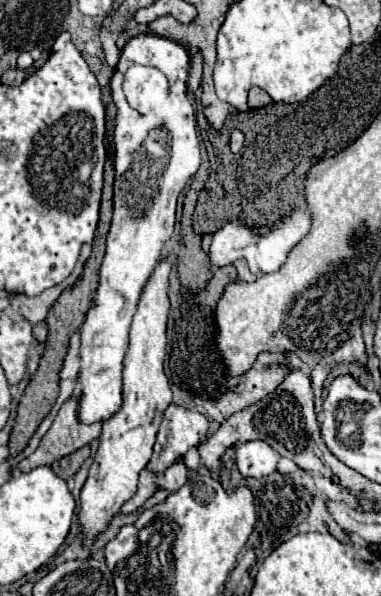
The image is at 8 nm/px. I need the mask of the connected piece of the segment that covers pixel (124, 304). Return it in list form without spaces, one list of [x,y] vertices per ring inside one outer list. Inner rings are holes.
[[[141,34],[135,36],[127,42],[127,46],[121,50],[121,60],[115,66],[115,74],[111,78],[111,98],[117,106],[117,116],[115,116],[115,132],[113,132],[113,142],[115,142],[115,184],[113,184],[113,218],[111,218],[111,228],[107,234],[107,250],[103,256],[103,264],[99,270],[99,286],[93,298],[93,306],[85,314],[85,322],[81,326],[81,370],[79,370],[79,382],[83,384],[81,388],[81,398],[79,398],[79,420],[85,424],[93,422],[103,422],[109,416],[113,416],[121,408],[121,370],[123,370],[123,360],[127,352],[127,334],[131,326],[131,318],[137,310],[139,304],[139,294],[143,292],[143,286],[147,284],[153,268],[159,262],[161,250],[165,242],[173,234],[173,224],[175,224],[175,204],[179,192],[187,186],[191,176],[195,176],[201,156],[199,156],[199,140],[197,140],[197,120],[195,120],[195,110],[193,104],[187,98],[187,72],[189,72],[189,54],[187,50],[169,40],[161,38],[155,34]],[[133,64],[145,64],[145,66],[155,66],[159,68],[171,88],[171,102],[173,106],[167,110],[161,110],[161,116],[141,116],[137,110],[127,108],[127,100],[121,90],[123,74],[127,72],[129,66]],[[159,132],[169,134],[171,142],[171,154],[163,154],[163,138],[159,140]]]

